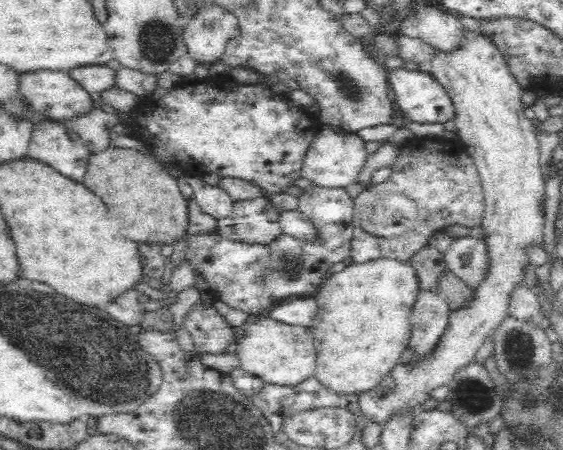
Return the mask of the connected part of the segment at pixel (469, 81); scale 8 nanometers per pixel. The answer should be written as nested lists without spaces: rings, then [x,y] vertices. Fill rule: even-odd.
[[[463,27],[457,46],[449,51],[435,49],[435,54],[427,67],[435,76],[435,80],[445,87],[455,105],[454,123],[457,125],[455,132],[458,134],[456,139],[465,146],[465,152],[472,158],[480,176],[485,205],[481,226],[484,228],[483,239],[491,253],[492,268],[490,276],[481,284],[480,290],[475,291],[473,302],[469,302],[463,310],[450,312],[449,328],[433,357],[417,364],[398,363],[372,389],[358,394],[361,416],[367,421],[377,421],[381,424],[401,407],[409,405],[420,410],[420,406],[429,400],[430,392],[435,387],[448,386],[457,370],[475,360],[475,354],[485,338],[491,335],[506,317],[508,294],[513,285],[524,279],[524,269],[530,264],[525,251],[527,246],[541,247],[543,244],[544,217],[541,202],[545,200],[545,181],[540,169],[537,128],[523,115],[525,107],[520,99],[521,87],[510,74],[509,67],[496,44],[483,34]]]

